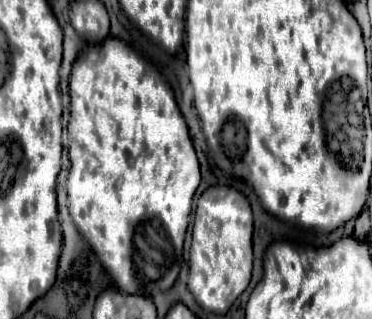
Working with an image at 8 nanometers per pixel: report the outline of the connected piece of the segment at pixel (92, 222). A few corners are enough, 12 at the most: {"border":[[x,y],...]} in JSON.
{"border":[[87,45],[69,79],[77,231],[121,293],[181,271],[201,181],[161,73]]}

